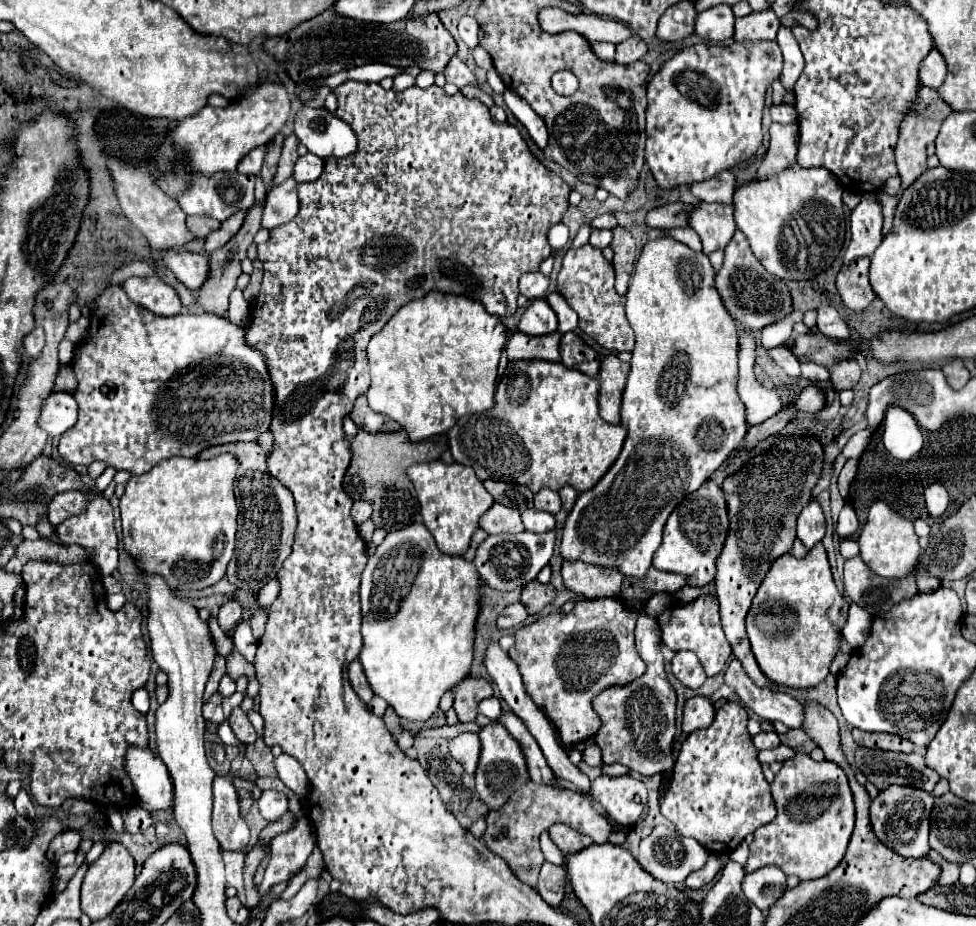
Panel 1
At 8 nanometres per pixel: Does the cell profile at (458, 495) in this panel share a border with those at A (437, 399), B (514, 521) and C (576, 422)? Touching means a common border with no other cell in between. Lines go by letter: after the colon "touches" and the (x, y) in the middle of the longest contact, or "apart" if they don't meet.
A: apart
B: touches (484, 513)
C: touches (471, 467)

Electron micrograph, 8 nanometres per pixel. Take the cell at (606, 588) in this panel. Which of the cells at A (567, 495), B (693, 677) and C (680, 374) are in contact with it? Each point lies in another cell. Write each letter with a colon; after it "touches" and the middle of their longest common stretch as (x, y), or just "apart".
A: apart
B: apart
C: touches (596, 564)

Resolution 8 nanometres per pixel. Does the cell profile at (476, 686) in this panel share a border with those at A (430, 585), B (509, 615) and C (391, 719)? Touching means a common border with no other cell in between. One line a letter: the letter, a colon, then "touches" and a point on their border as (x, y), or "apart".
A: touches (459, 682)
B: apart
C: apart

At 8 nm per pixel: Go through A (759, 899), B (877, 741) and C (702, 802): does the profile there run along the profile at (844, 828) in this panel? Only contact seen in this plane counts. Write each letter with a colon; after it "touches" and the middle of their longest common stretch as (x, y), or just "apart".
A: touches (768, 865)
B: apart
C: touches (775, 807)

